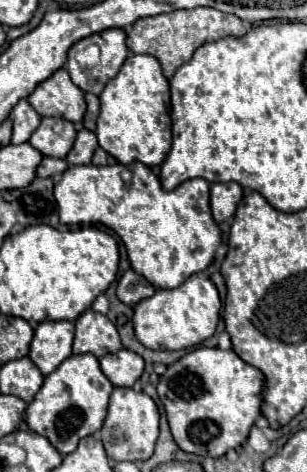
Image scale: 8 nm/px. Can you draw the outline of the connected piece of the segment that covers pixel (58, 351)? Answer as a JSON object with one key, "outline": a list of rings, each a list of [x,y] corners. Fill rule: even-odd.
{"outline":[[[43,321],[35,329],[29,359],[39,367],[43,375],[49,375],[59,367],[63,359],[71,355],[75,325],[71,321]]]}

